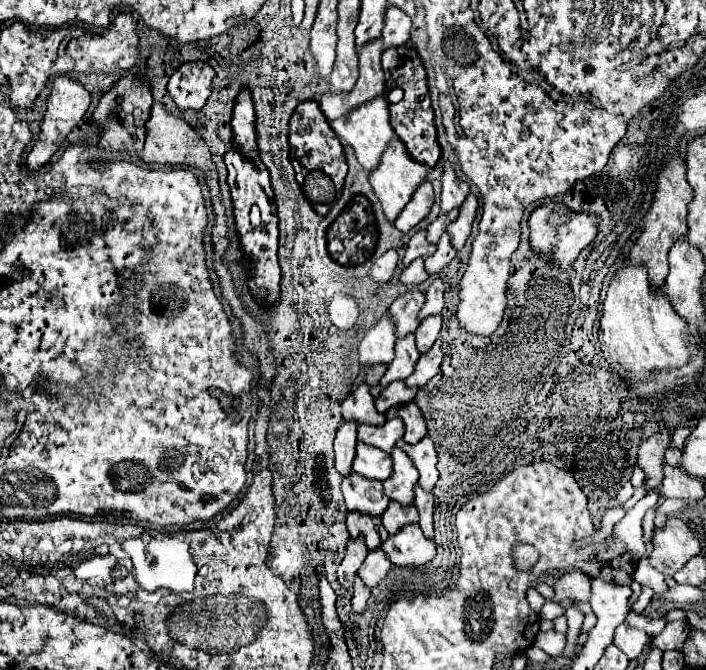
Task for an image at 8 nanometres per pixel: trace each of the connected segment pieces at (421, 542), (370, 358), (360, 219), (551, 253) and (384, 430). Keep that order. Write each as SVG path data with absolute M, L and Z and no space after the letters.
M408 523L380 545L394 565L424 565L436 555L434 539L424 537L416 523Z
M390 315L380 317L364 335L358 353L362 365L374 363L390 363L394 359L394 341L396 341L396 327Z
M356 195L328 227L328 251L340 265L360 265L370 259L378 241L376 217L368 201Z
M546 203L532 211L530 215L530 245L534 251L546 253L552 265L560 269L568 269L570 263L578 257L578 253L594 239L598 219L586 213L572 213L560 203Z
M394 417L390 421L386 421L384 425L376 427L376 425L360 425L358 427L358 439L372 445L372 447L378 447L386 453L392 451L394 443L404 435L404 423Z

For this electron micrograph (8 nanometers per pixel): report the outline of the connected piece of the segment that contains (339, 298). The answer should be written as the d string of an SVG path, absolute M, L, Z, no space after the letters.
M336 293L330 301L328 307L330 313L330 321L338 327L338 329L350 329L356 319L358 319L358 303L354 297L346 295L346 293Z

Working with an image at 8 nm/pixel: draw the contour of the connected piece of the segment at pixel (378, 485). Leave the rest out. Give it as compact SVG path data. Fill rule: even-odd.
M354 471L342 479L340 487L348 511L382 515L390 501L384 493L382 481L370 481L366 477L358 477L358 473Z

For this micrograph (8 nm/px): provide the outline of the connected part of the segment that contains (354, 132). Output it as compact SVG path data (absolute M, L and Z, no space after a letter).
M382 95L374 97L372 101L368 103L362 103L358 105L356 109L352 109L348 115L336 119L336 121L330 121L330 127L336 131L338 137L342 137L348 145L352 145L352 149L356 151L356 159L358 163L370 171L378 165L380 157L382 157L382 151L386 149L388 141L394 137L394 129L390 127L390 113L388 113L388 103Z

